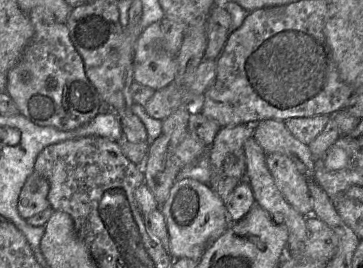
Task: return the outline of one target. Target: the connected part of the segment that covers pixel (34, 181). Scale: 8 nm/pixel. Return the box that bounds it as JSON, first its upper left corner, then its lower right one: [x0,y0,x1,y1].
[17,172,50,219]

